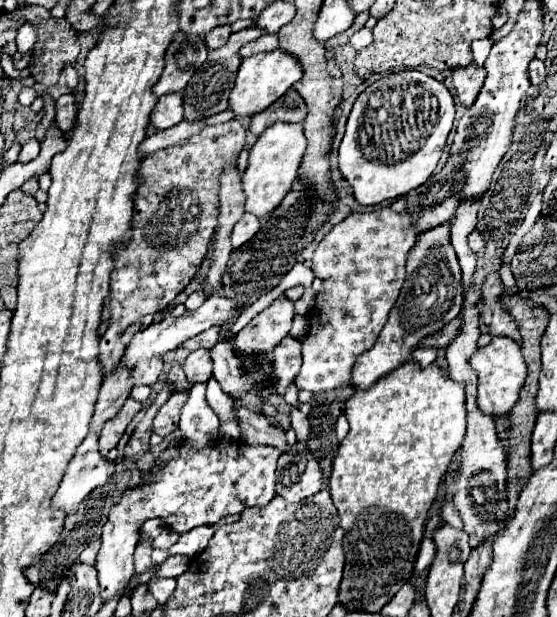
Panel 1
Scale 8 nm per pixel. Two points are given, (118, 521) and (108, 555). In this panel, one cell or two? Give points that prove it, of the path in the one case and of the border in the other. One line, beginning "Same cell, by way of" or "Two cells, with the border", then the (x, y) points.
Same cell, by way of (119, 539)

